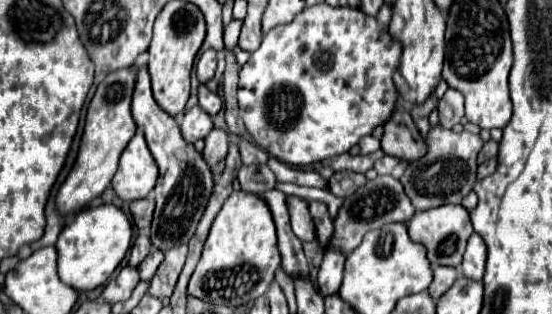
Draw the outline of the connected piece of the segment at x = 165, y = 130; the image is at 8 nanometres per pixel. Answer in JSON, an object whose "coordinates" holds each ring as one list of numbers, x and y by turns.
{"coordinates":[[137,67,137,87,133,93,131,111,137,127,143,127,147,145,159,165,159,181,153,189,155,201,157,201,153,225,151,225,153,249,169,251,171,247,189,243,189,239,193,237,197,223,207,207,209,195,213,193,213,185,215,185,213,173,209,171,209,165,205,163,203,155,197,153,197,149,181,137,175,117,171,117,157,105,151,93,149,73,147,69,141,69,141,67]]}

